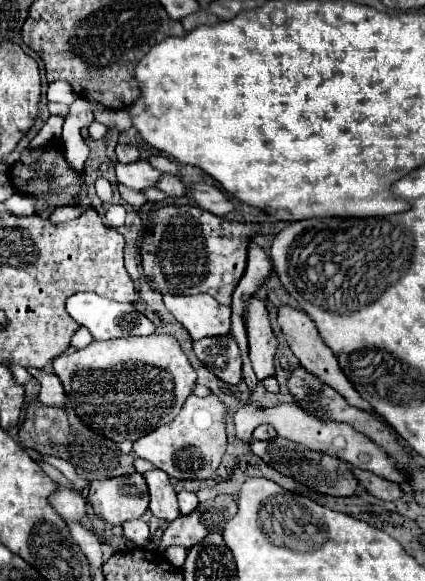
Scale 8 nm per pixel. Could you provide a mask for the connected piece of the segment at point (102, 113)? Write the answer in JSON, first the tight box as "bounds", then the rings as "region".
{"bounds":[93,105,131,131],"region":[[[93,105],[93,113],[95,113],[95,119],[101,121],[103,125],[107,125],[107,127],[117,127],[119,131],[127,131],[131,127],[129,111],[127,113],[123,109],[109,111],[109,109],[101,107],[101,105]]]}

